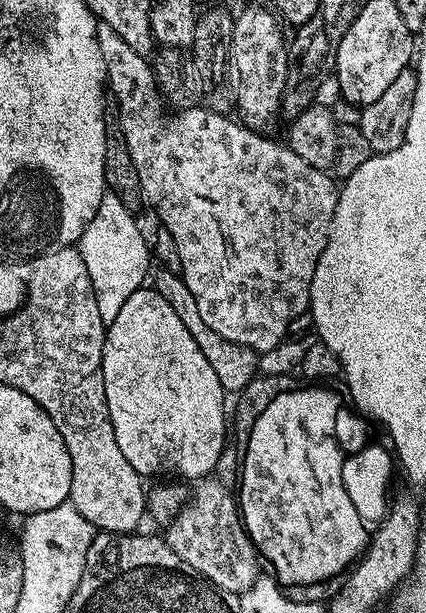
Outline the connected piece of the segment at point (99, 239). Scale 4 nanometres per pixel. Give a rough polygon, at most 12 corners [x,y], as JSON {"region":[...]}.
{"region":[[106,191],[79,248],[108,323],[146,284],[151,245]]}

